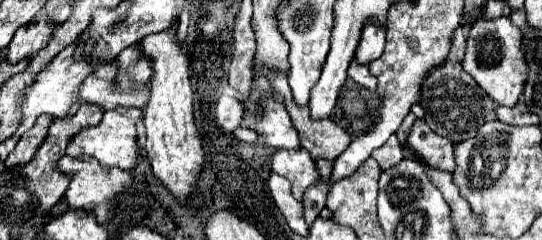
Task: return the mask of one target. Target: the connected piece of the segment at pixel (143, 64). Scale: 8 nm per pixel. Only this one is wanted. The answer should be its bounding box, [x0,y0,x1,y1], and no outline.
[116,43,152,89]

